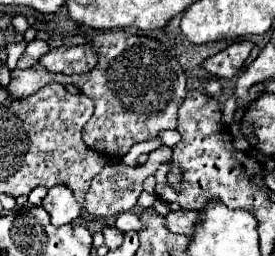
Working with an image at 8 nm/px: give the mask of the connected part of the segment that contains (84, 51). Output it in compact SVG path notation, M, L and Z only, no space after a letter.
M91 44L53 48L39 60L39 64L45 66L49 72L85 74L87 70L93 70L97 66L97 52L93 50Z

